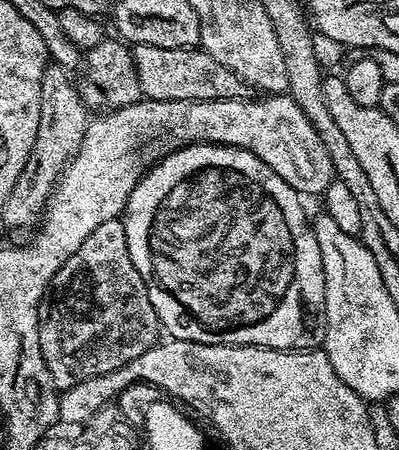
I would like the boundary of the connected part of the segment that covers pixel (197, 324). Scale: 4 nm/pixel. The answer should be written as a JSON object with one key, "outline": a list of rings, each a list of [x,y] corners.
{"outline":[[[185,145],[161,157],[141,177],[140,182],[128,197],[122,220],[126,231],[126,243],[130,247],[130,259],[138,267],[138,275],[146,283],[150,303],[154,303],[156,319],[163,332],[177,341],[193,341],[203,345],[257,345],[267,349],[315,349],[324,340],[324,272],[322,255],[318,251],[318,239],[310,224],[310,217],[304,214],[301,194],[282,179],[274,175],[258,155],[245,149],[229,145]]]}

